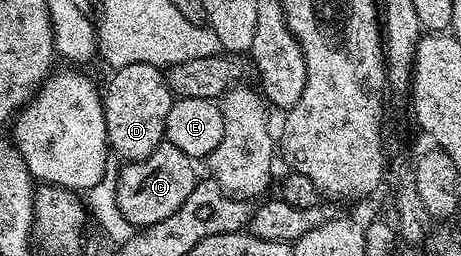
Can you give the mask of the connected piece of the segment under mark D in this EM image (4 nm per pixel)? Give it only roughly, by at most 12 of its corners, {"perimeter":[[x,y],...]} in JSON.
{"perimeter":[[131,63],[104,86],[110,150],[142,161],[174,103],[158,66]]}

